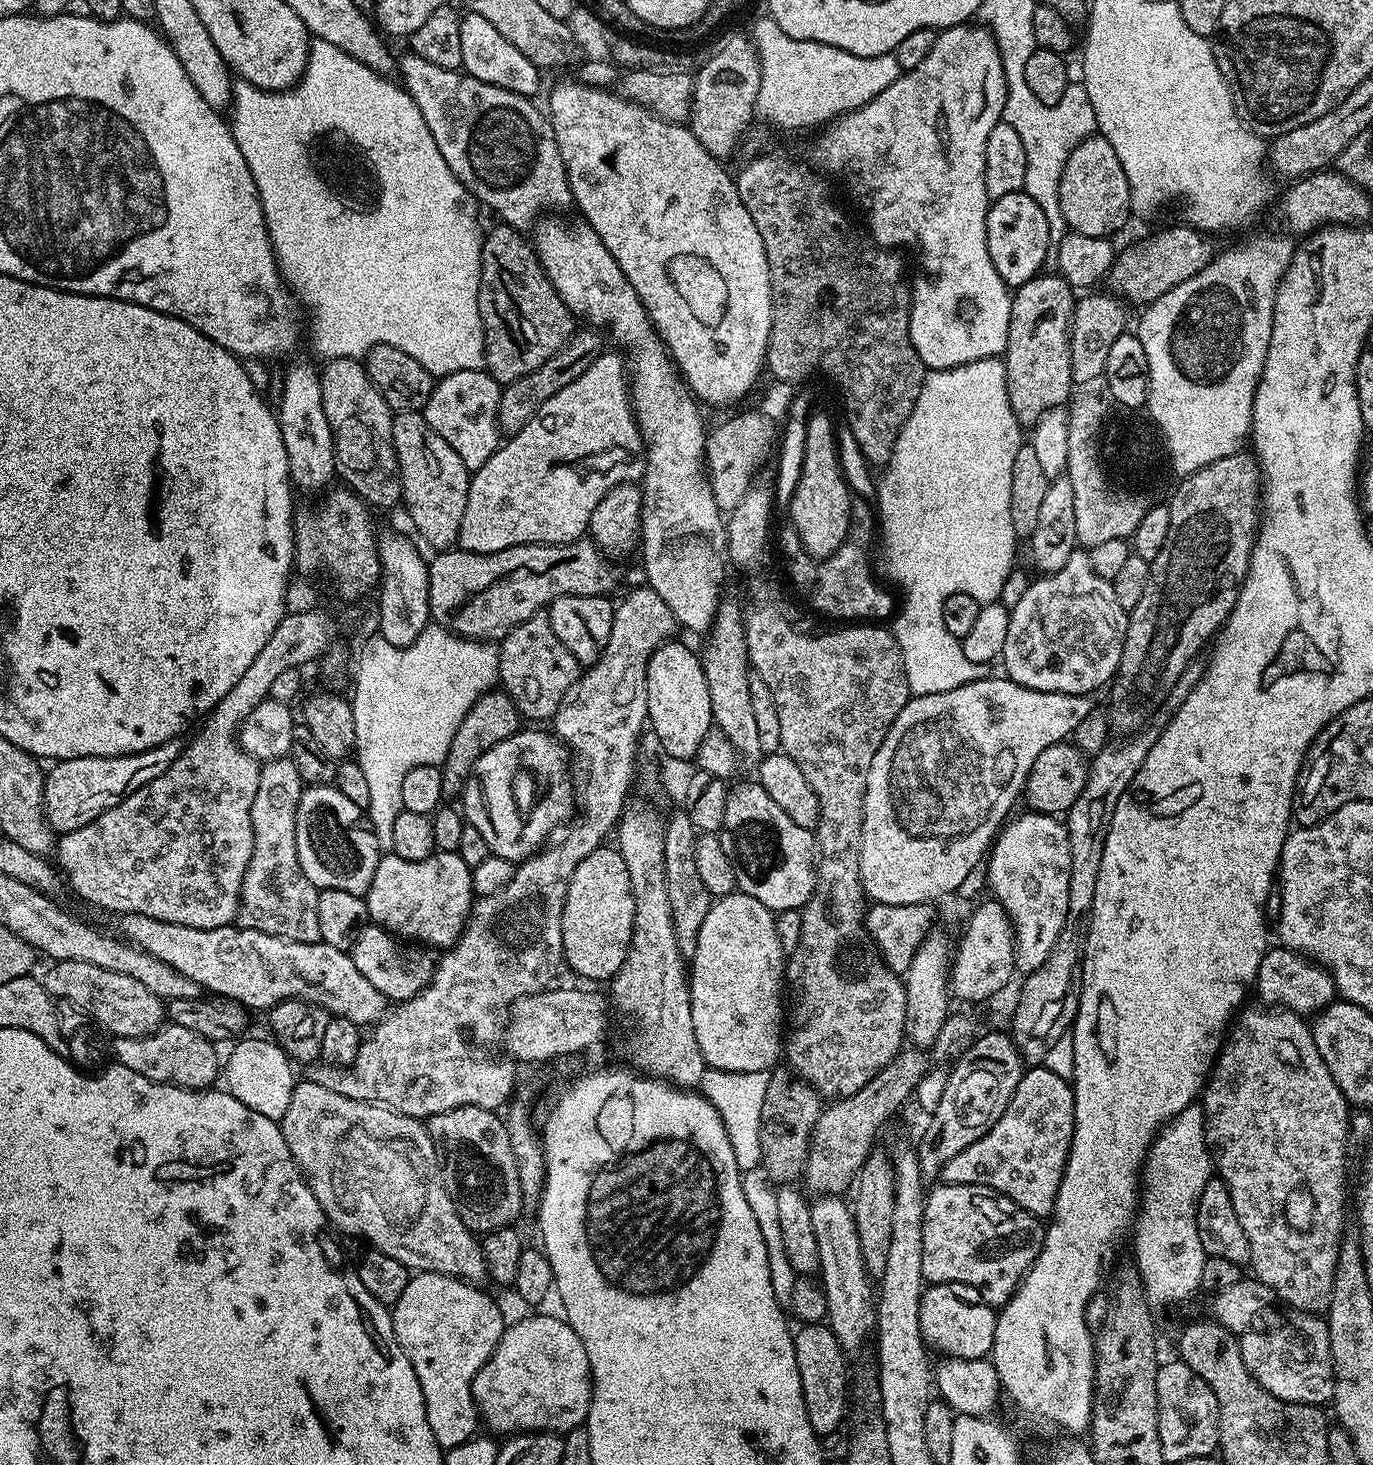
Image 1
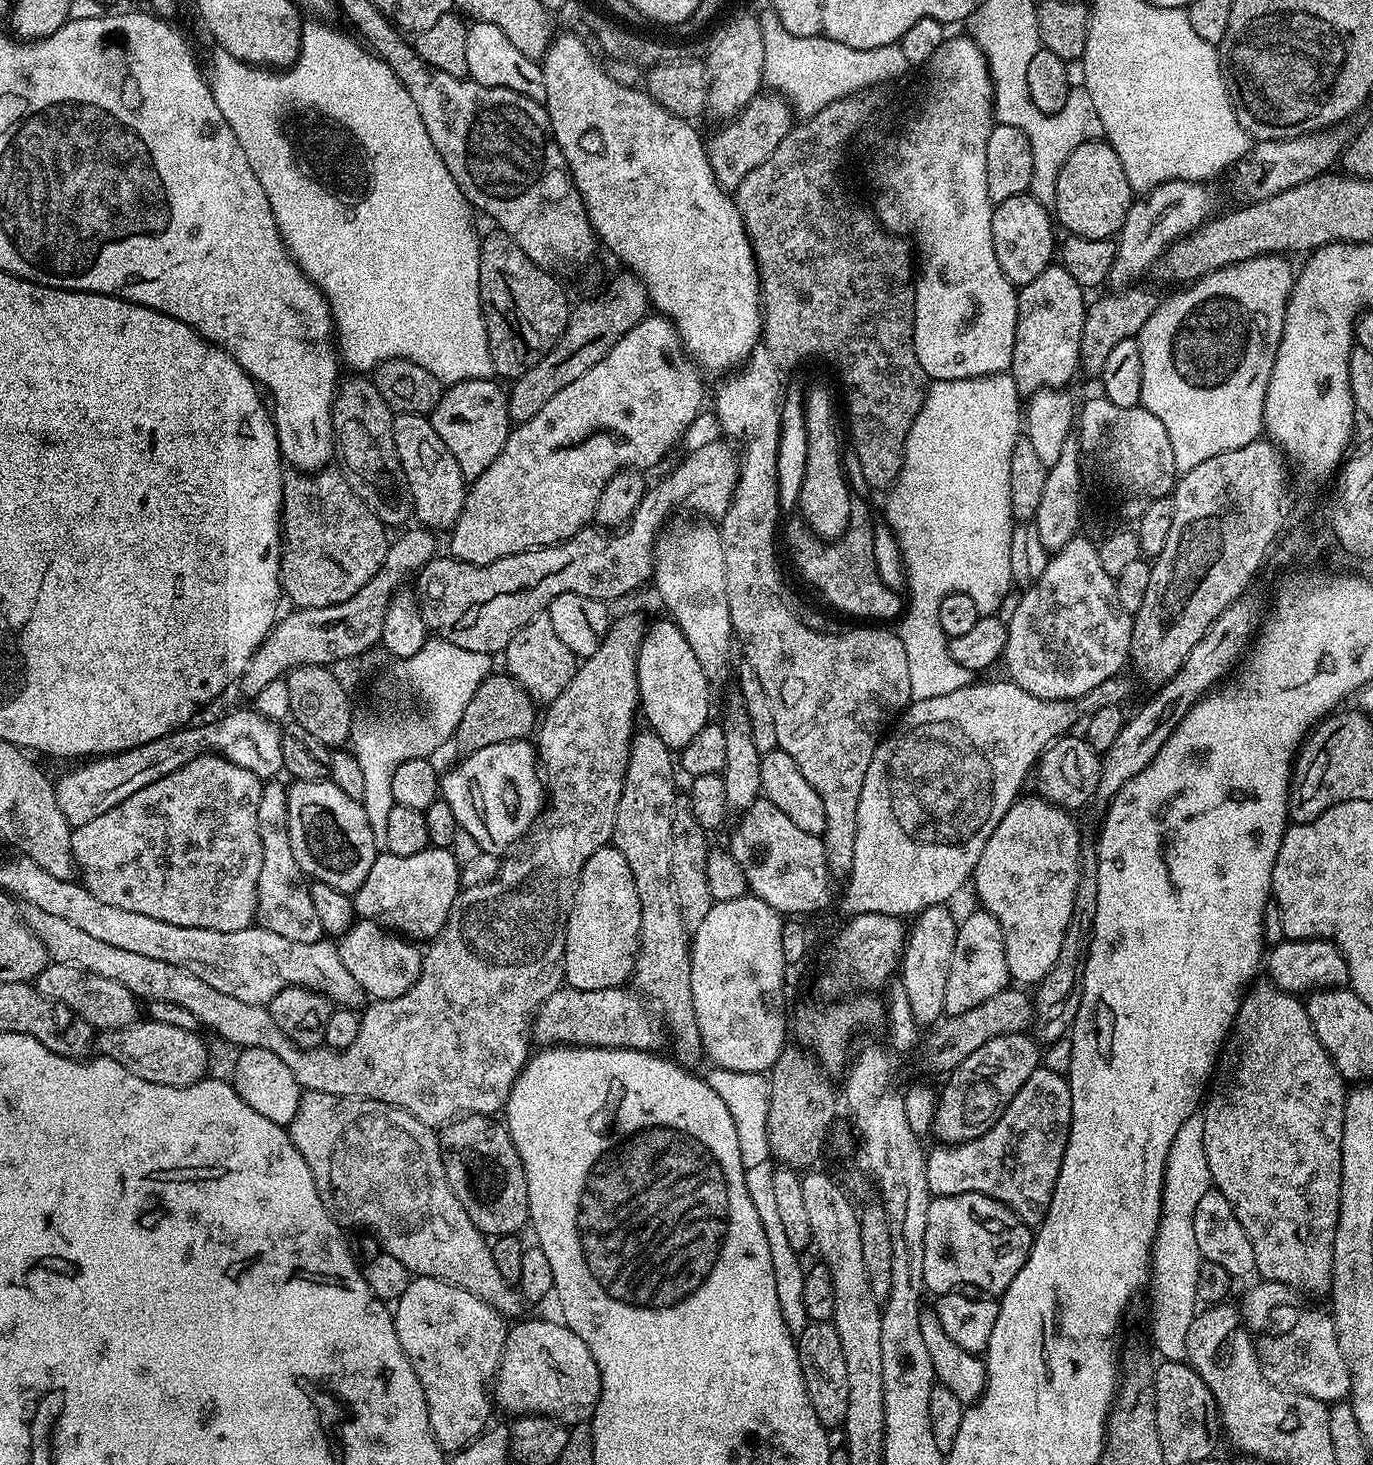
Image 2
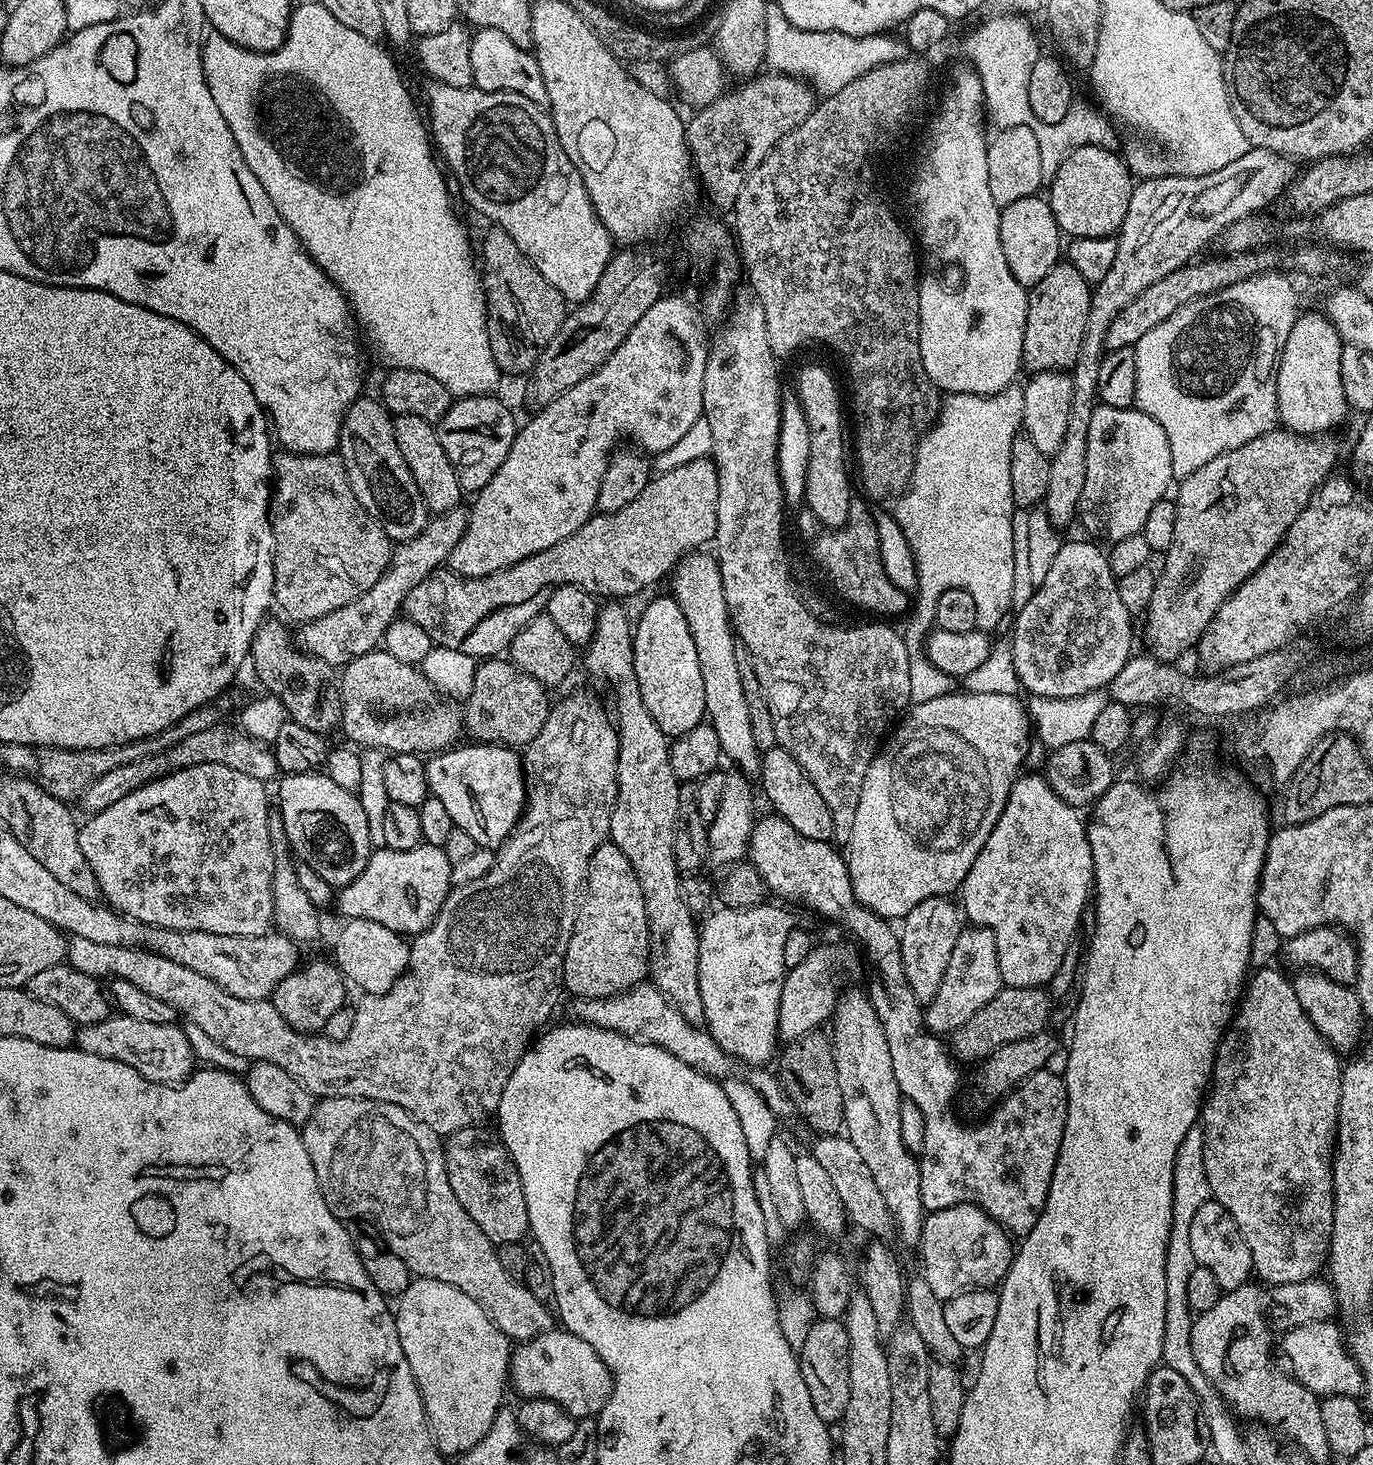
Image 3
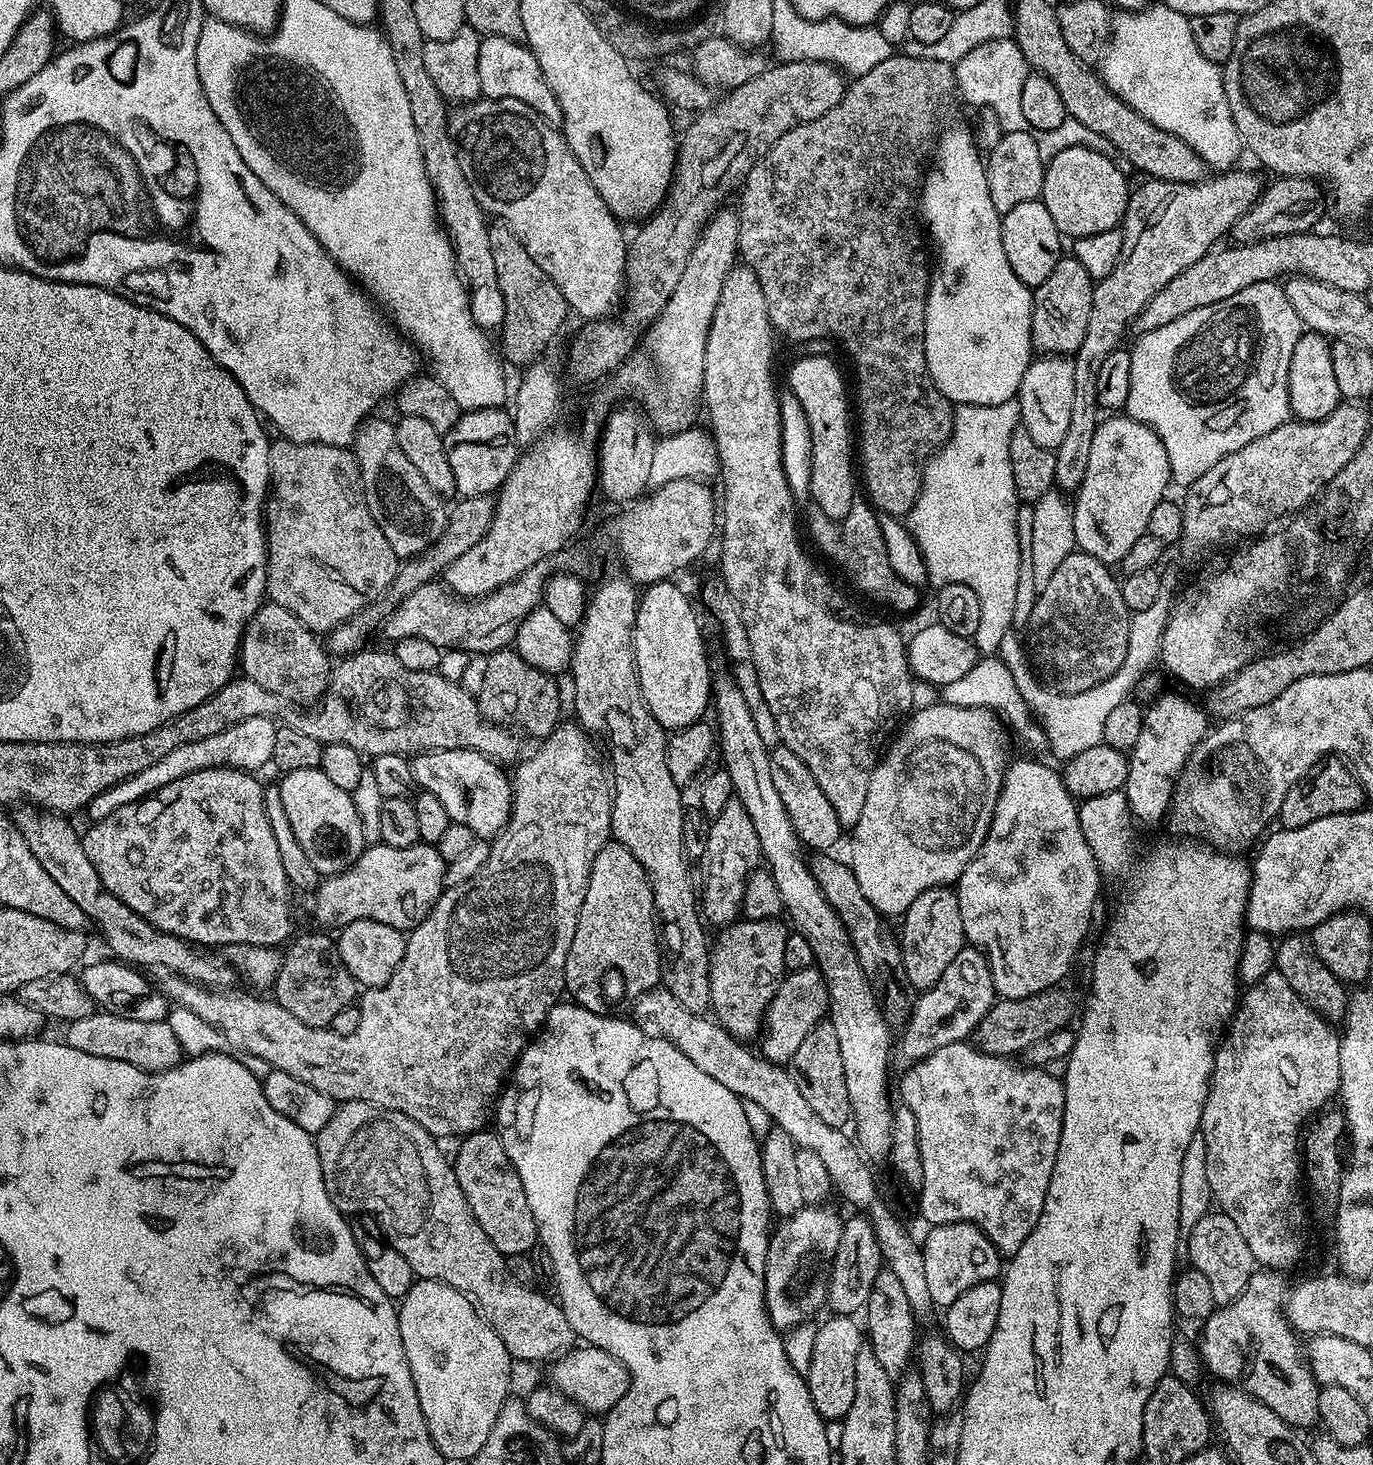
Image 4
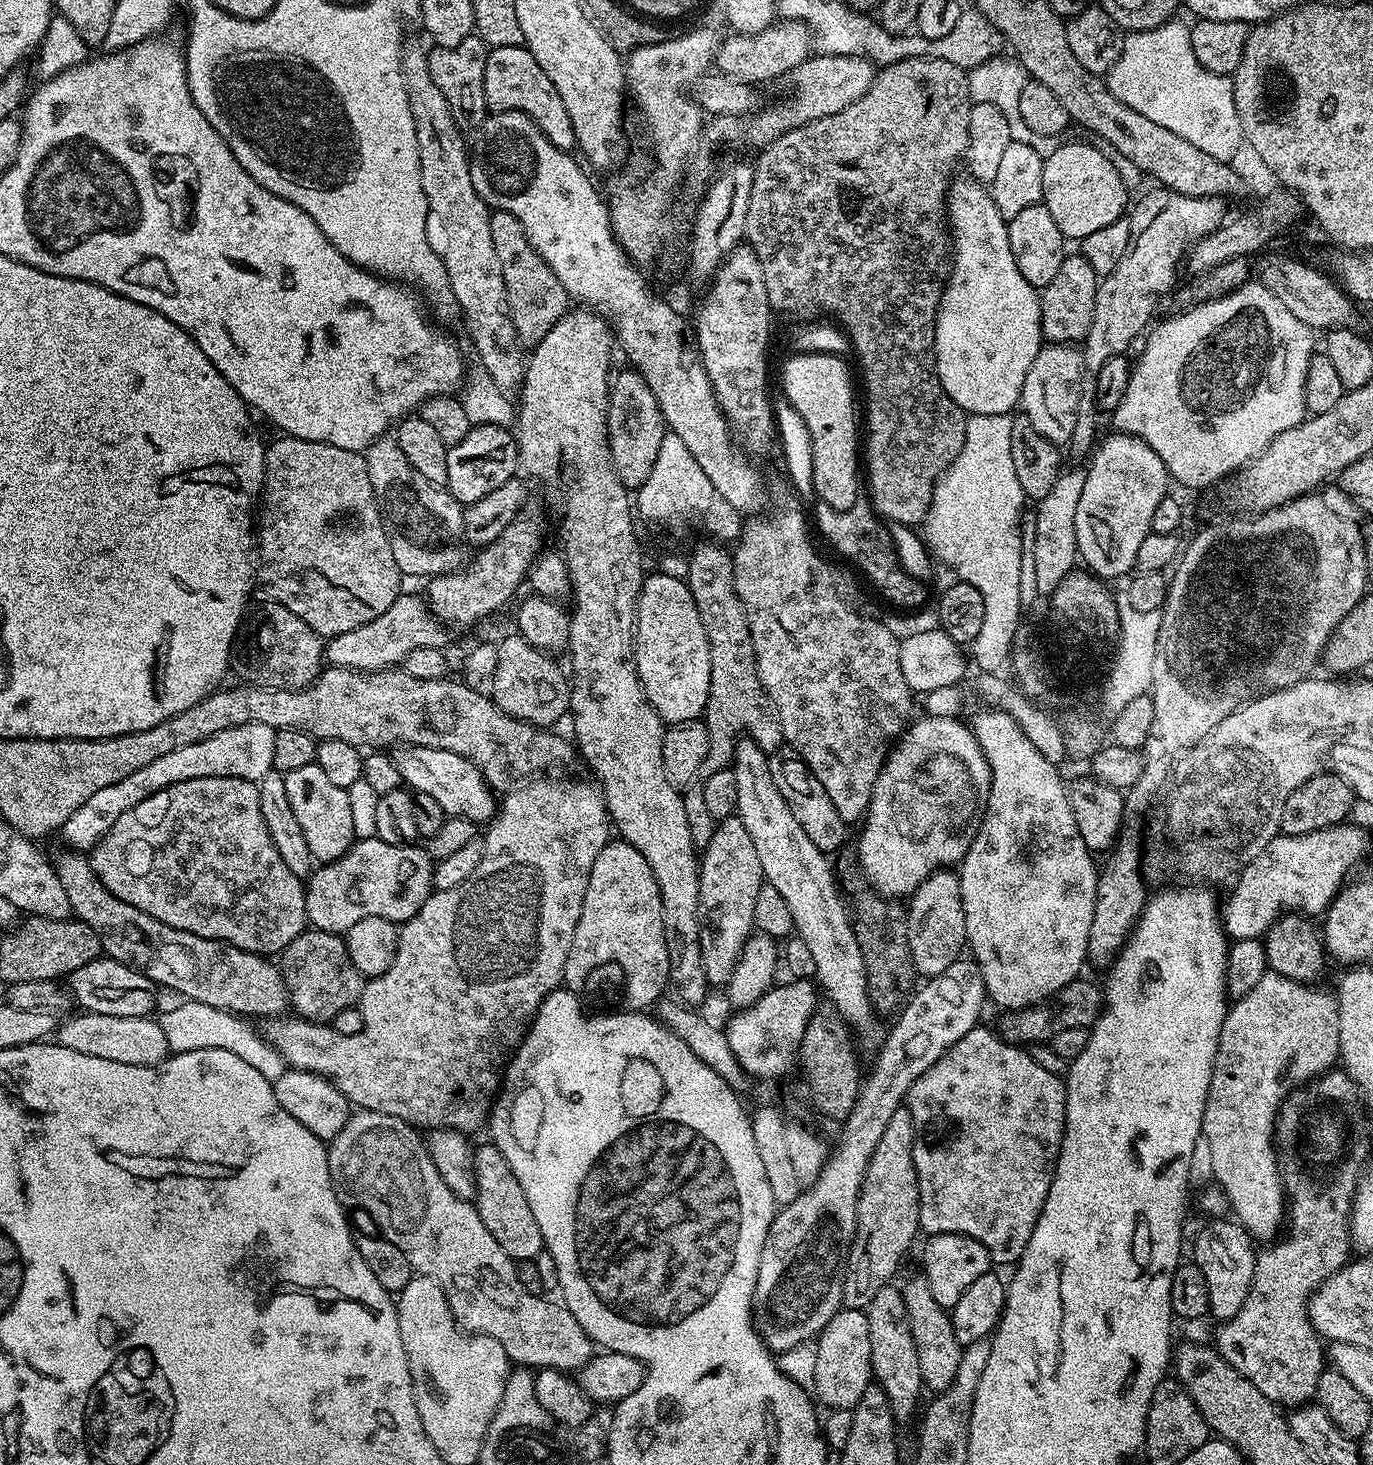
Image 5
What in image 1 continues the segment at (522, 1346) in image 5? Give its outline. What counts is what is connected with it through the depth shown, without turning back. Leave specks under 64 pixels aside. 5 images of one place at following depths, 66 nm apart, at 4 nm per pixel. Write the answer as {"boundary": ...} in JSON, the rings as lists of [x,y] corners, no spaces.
{"boundary":[[[308,1078],[308,1080],[301,1079],[296,1083],[294,1094],[290,1094],[290,1106],[278,1123],[282,1130],[282,1138],[286,1138],[286,1146],[290,1146],[290,1154],[300,1170],[300,1175],[310,1186],[314,1198],[318,1198],[318,1206],[322,1206],[322,1210],[328,1216],[328,1223],[333,1229],[341,1228],[348,1236],[361,1236],[362,1239],[369,1240],[372,1243],[369,1245],[375,1251],[402,1262],[402,1266],[406,1266],[413,1273],[437,1272],[443,1276],[454,1276],[469,1282],[480,1282],[480,1279],[483,1281],[487,1277],[488,1267],[484,1261],[481,1241],[469,1230],[466,1222],[462,1222],[440,1167],[440,1158],[436,1155],[434,1142],[430,1138],[427,1127],[417,1117],[407,1116],[392,1108],[385,1108],[383,1104],[371,1104],[368,1100],[346,1098],[334,1090],[326,1090],[326,1086],[322,1086],[316,1079]]]}

